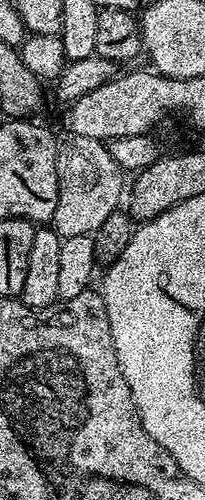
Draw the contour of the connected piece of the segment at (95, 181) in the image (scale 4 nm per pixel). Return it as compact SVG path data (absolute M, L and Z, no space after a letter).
M72 135L66 136L66 141L62 140L60 142L58 151L57 151L57 182L59 183L59 203L55 203L55 215L53 216L51 225L52 228L56 229L57 234L60 235L63 239L66 237L74 237L75 235L83 235L88 237L97 230L98 227L106 221L107 215L118 212L120 203L123 201L123 193L121 197L121 176L123 176L123 170L120 166L117 165L115 159L112 158L112 155L109 153L108 144L104 141L97 141L93 137L74 137Z

